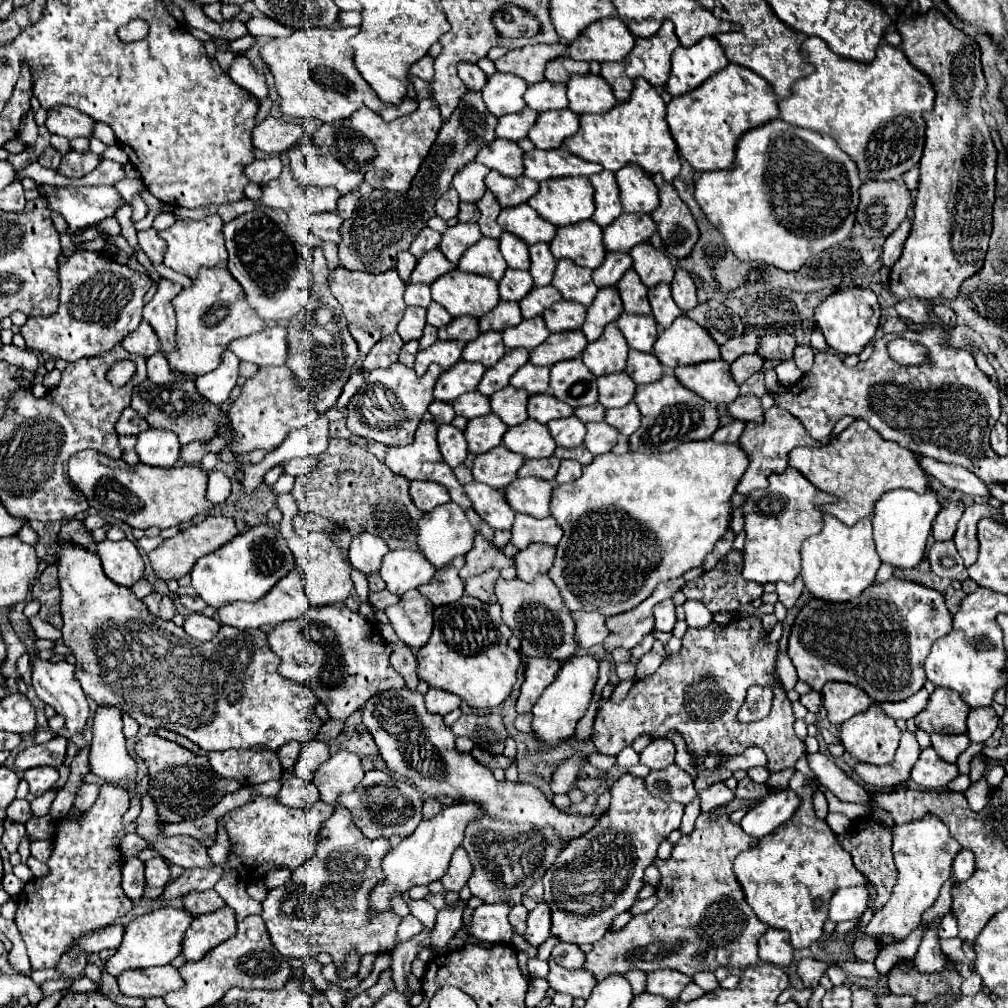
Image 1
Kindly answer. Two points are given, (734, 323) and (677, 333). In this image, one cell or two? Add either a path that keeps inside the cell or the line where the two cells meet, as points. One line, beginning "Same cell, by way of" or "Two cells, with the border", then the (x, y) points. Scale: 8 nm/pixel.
Two cells, with the border (685, 314), (706, 330), (720, 345)

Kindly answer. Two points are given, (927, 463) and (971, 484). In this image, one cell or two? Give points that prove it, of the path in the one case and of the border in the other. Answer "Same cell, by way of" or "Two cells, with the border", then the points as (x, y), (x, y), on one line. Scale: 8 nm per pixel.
Same cell, by way of (970, 481)

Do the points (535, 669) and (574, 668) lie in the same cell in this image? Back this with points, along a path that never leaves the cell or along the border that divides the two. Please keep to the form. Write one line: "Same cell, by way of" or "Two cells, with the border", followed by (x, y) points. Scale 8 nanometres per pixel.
Two cells, with the border (531, 713), (538, 698), (556, 679), (562, 662)

